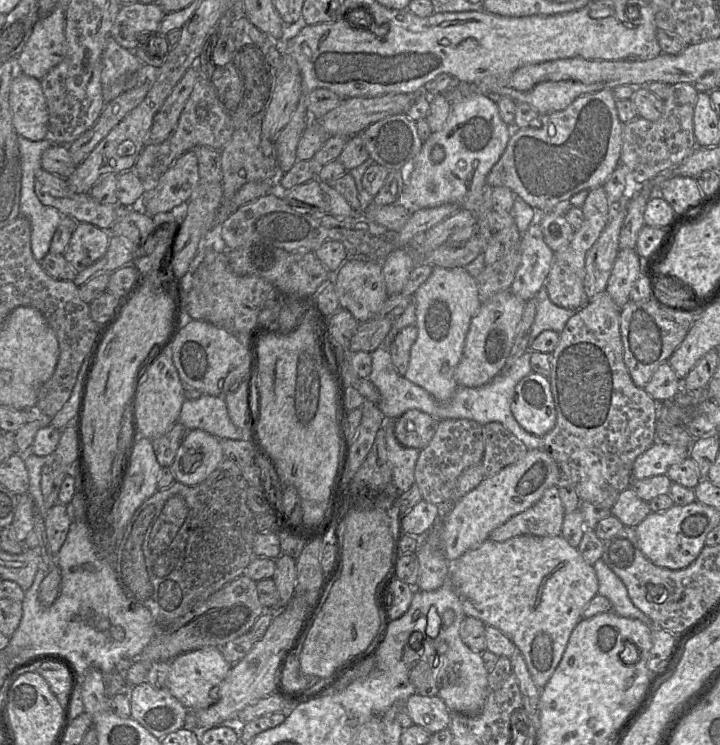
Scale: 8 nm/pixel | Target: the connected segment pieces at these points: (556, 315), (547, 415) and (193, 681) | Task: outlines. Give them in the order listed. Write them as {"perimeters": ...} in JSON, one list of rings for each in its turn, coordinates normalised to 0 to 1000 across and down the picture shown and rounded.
{"perimeters":[[[[750,388],[744,397],[744,421],[736,446],[736,462],[754,444],[767,443],[778,447],[788,431],[799,420],[799,416],[771,409],[760,395],[760,391]]],[[[738,499],[715,519],[710,552],[732,580],[754,587],[765,579],[774,562],[763,507]]],[[[282,870],[251,877],[236,886],[236,902],[229,923],[250,941],[261,954],[285,952],[304,936],[308,915],[322,893],[313,886],[306,870]]]]}

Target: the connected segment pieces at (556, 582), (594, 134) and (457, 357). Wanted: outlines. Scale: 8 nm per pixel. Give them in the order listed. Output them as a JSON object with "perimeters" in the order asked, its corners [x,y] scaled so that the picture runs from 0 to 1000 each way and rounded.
{"perimeters":[[[[722,718],[699,728],[689,728],[676,723],[664,736],[651,738],[636,750],[625,754],[624,781],[635,795],[647,827],[660,828],[668,832],[674,839],[690,843],[717,866],[729,885],[742,917],[751,925],[758,919],[778,890],[792,851],[808,831],[808,821],[811,816],[817,812],[819,805],[831,797],[832,788],[831,776],[824,758],[814,756],[806,745],[803,737],[794,734],[779,718],[769,721]]],[[[850,119],[810,126],[783,148],[750,154],[746,168],[713,173],[700,205],[676,236],[676,248],[701,250],[747,285],[760,285],[811,254],[838,250],[861,219],[864,174]]],[[[603,357],[596,373],[576,391],[578,439],[581,451],[571,467],[571,479],[563,507],[590,522],[608,540],[626,536],[638,515],[632,507],[633,494],[642,481],[646,456],[656,427],[669,408],[661,374],[644,358],[628,361]]]]}

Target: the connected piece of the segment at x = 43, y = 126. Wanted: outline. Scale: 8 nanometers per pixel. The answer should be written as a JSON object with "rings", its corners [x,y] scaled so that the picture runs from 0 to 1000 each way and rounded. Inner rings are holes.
{"rings":[[[31,99],[14,119],[13,138],[18,169],[26,183],[57,189],[68,183],[68,156],[56,107]]]}

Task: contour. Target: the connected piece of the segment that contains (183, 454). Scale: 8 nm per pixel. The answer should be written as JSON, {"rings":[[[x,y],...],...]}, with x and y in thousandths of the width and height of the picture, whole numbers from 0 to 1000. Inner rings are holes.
{"rings":[[[269,576],[260,579],[235,628],[243,646],[268,652],[283,646],[310,616],[304,589]]]}

